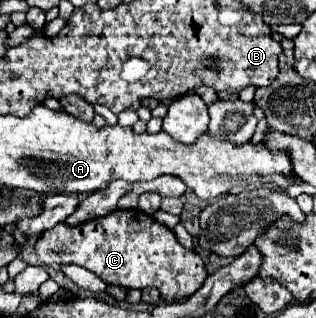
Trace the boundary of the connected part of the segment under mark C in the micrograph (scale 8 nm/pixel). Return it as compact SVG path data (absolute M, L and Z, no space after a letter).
M115 210L103 218L83 222L83 226L67 226L61 222L41 234L35 244L35 254L41 266L49 266L53 270L61 270L65 264L77 264L95 272L105 284L127 290L153 286L161 292L165 302L189 298L207 278L205 264L197 252L183 248L173 230L147 214L139 214L137 210Z

